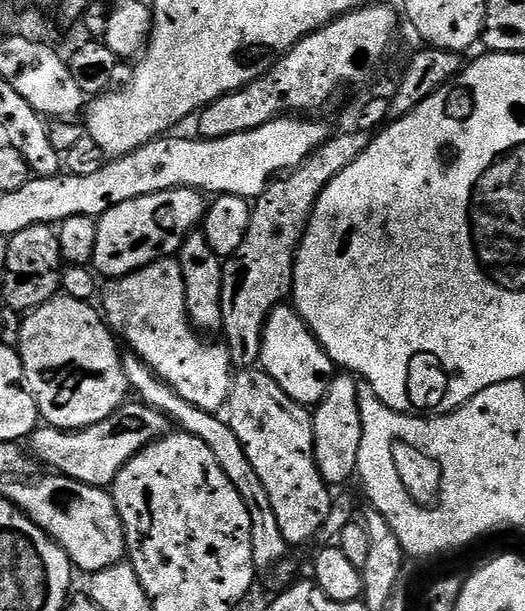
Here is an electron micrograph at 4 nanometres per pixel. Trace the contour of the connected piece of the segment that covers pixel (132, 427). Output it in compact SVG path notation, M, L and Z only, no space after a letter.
M126 402L115 414L95 422L95 426L81 428L78 432L68 432L62 428L39 426L28 437L27 448L38 461L46 464L46 469L83 482L87 486L108 489L114 478L147 446L162 440L171 431L171 421L159 410L140 402Z

